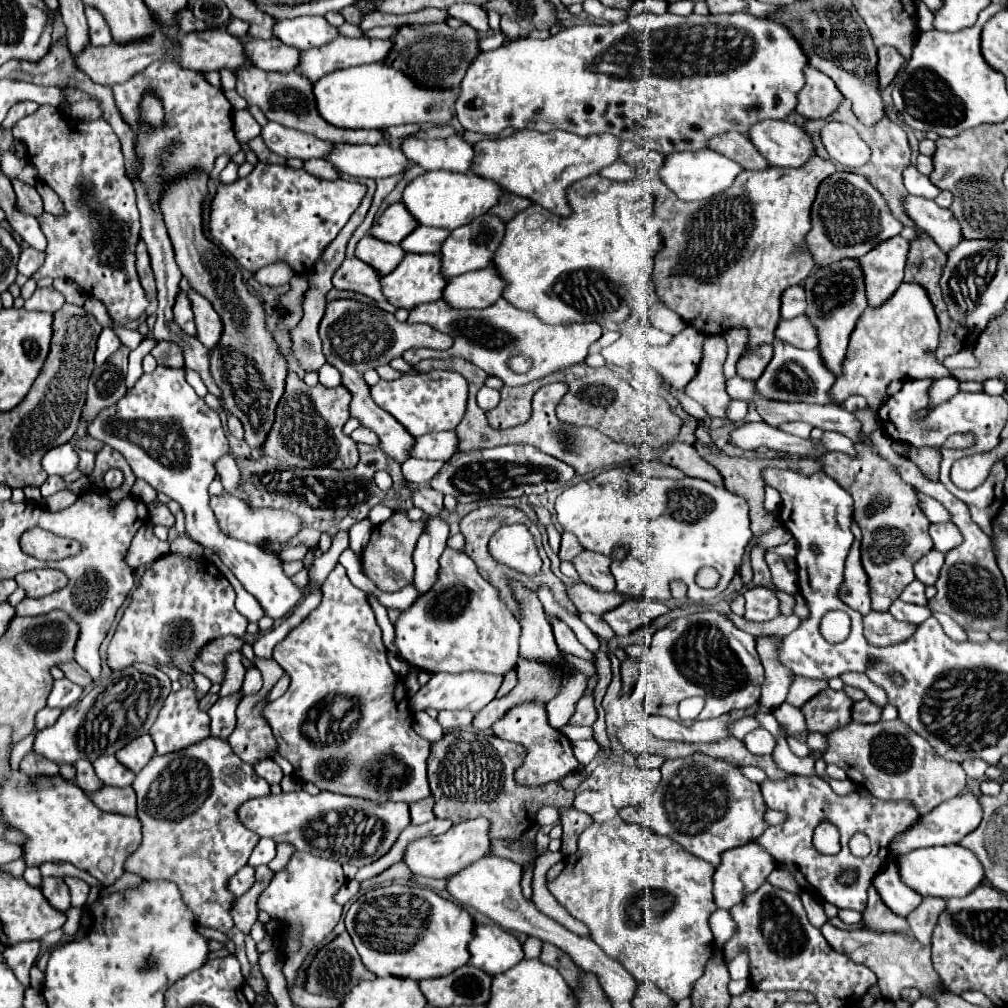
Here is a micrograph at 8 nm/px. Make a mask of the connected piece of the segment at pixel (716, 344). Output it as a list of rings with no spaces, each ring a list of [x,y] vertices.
[[[705,336],[703,360],[697,376],[687,386],[687,396],[697,400],[711,416],[727,418],[729,394],[725,392],[723,364],[727,358],[727,344],[723,336]]]

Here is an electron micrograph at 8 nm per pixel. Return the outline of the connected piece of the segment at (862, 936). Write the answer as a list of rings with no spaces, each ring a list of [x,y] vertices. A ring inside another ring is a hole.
[[[825,922],[821,926],[821,932],[823,932],[825,940],[829,940],[829,944],[837,952],[849,954],[849,958],[853,958],[855,962],[869,966],[877,974],[877,984],[879,984],[881,994],[893,1002],[897,1002],[901,998],[899,992],[903,988],[917,988],[925,996],[931,996],[937,990],[945,988],[941,976],[933,970],[931,946],[923,946],[909,932],[891,932],[891,934],[883,932],[881,934],[881,932],[873,932],[873,930],[839,930],[839,928],[831,926],[829,922]]]

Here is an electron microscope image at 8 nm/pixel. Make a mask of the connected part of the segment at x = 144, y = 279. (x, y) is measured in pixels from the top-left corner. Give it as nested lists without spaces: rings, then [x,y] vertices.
[[[139,242],[139,244],[137,244],[137,262],[135,262],[135,266],[137,266],[139,282],[141,282],[143,290],[145,290],[145,294],[147,294],[147,296],[149,296],[149,294],[155,294],[155,292],[157,292],[157,290],[155,290],[155,278],[153,278],[151,266],[149,266],[149,254],[147,254],[147,250],[145,250],[145,242]]]

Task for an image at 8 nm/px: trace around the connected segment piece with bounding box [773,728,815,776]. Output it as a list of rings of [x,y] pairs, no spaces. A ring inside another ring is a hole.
[[[781,728],[781,738],[777,740],[777,746],[775,746],[775,752],[773,752],[773,758],[777,762],[777,766],[789,774],[805,774],[805,776],[813,776],[815,774],[815,758],[813,756],[805,756],[805,758],[799,758],[795,756],[789,746],[787,746],[787,734],[785,730]]]

